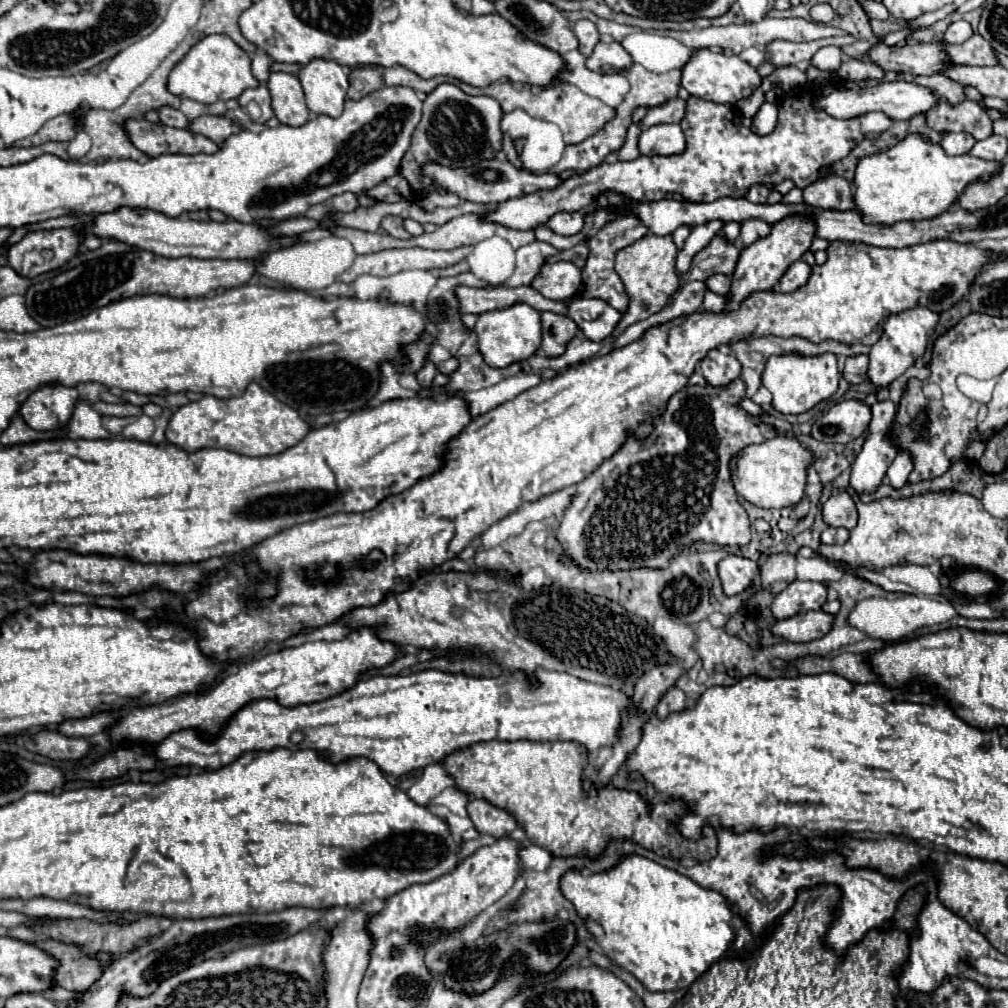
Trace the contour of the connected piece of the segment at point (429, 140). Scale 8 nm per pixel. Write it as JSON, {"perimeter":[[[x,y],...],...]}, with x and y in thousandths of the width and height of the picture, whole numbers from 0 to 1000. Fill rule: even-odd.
{"perimeter":[[[448,82],[435,84],[423,98],[421,98],[421,112],[419,120],[415,122],[409,144],[399,158],[397,174],[405,180],[413,193],[421,191],[437,191],[442,193],[440,188],[433,186],[427,176],[417,176],[417,168],[433,160],[442,166],[468,166],[476,160],[490,158],[492,152],[498,148],[498,128],[496,128],[498,108],[496,102],[488,96],[468,96],[462,94],[456,86]]]}

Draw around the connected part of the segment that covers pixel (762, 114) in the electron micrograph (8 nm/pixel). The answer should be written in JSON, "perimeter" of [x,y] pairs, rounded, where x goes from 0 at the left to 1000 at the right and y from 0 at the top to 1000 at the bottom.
{"perimeter":[[[758,100],[754,104],[754,108],[750,110],[748,118],[746,118],[746,130],[752,132],[752,134],[760,134],[760,132],[766,132],[768,130],[768,124],[770,124],[770,116],[772,116],[772,106],[764,100]]]}

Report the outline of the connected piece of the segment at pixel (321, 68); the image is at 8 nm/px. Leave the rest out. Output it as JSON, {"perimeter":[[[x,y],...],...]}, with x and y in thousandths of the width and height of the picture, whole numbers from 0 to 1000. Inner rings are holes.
{"perimeter":[[[312,59],[300,66],[296,78],[300,82],[308,110],[327,116],[335,116],[335,112],[339,112],[345,76],[335,63],[325,59]]]}

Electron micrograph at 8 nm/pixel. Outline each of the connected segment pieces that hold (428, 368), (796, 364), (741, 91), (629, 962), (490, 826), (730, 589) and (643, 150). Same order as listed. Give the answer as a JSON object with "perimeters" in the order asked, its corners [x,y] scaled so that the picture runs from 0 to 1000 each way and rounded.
{"perimeters":[[[[425,358],[417,368],[415,368],[415,372],[413,372],[413,376],[415,376],[415,380],[417,380],[417,384],[421,384],[421,386],[425,386],[427,382],[429,382],[429,376],[431,376],[431,372],[433,372],[433,364],[431,364],[431,360],[429,358]]],[[[792,350],[766,352],[756,370],[756,382],[766,390],[766,402],[774,410],[798,410],[831,388],[833,368],[827,350],[800,354]]],[[[692,49],[685,55],[677,66],[677,82],[685,94],[706,100],[706,102],[730,102],[732,98],[744,96],[746,90],[754,84],[754,74],[746,64],[736,61],[732,55],[706,53],[704,49]]],[[[621,848],[615,852],[615,856],[611,856],[607,862],[599,864],[599,866],[577,866],[575,862],[563,862],[558,870],[556,870],[556,884],[558,888],[569,898],[571,906],[579,912],[579,918],[581,922],[587,926],[591,938],[597,939],[599,947],[603,951],[607,951],[609,955],[613,955],[617,961],[621,961],[623,965],[627,965],[641,981],[645,983],[669,983],[669,981],[681,981],[685,979],[708,953],[716,951],[718,945],[722,943],[724,936],[728,934],[728,924],[724,920],[724,914],[726,914],[726,900],[720,896],[720,892],[714,888],[714,886],[708,886],[704,882],[696,882],[694,878],[690,878],[688,874],[685,874],[683,870],[677,870],[675,866],[669,866],[667,862],[661,862],[641,850],[635,850],[635,848]]],[[[466,793],[462,803],[464,803],[464,809],[476,828],[482,826],[482,828],[496,832],[496,830],[506,828],[514,820],[506,807],[486,799],[480,793]]],[[[722,551],[720,555],[716,555],[712,559],[712,568],[714,568],[718,588],[732,590],[746,580],[746,576],[752,568],[752,561],[750,561],[750,557],[744,557],[740,553]]],[[[659,122],[649,124],[635,132],[633,138],[633,150],[635,154],[665,154],[665,152],[677,152],[681,146],[679,132],[673,122]]]]}

